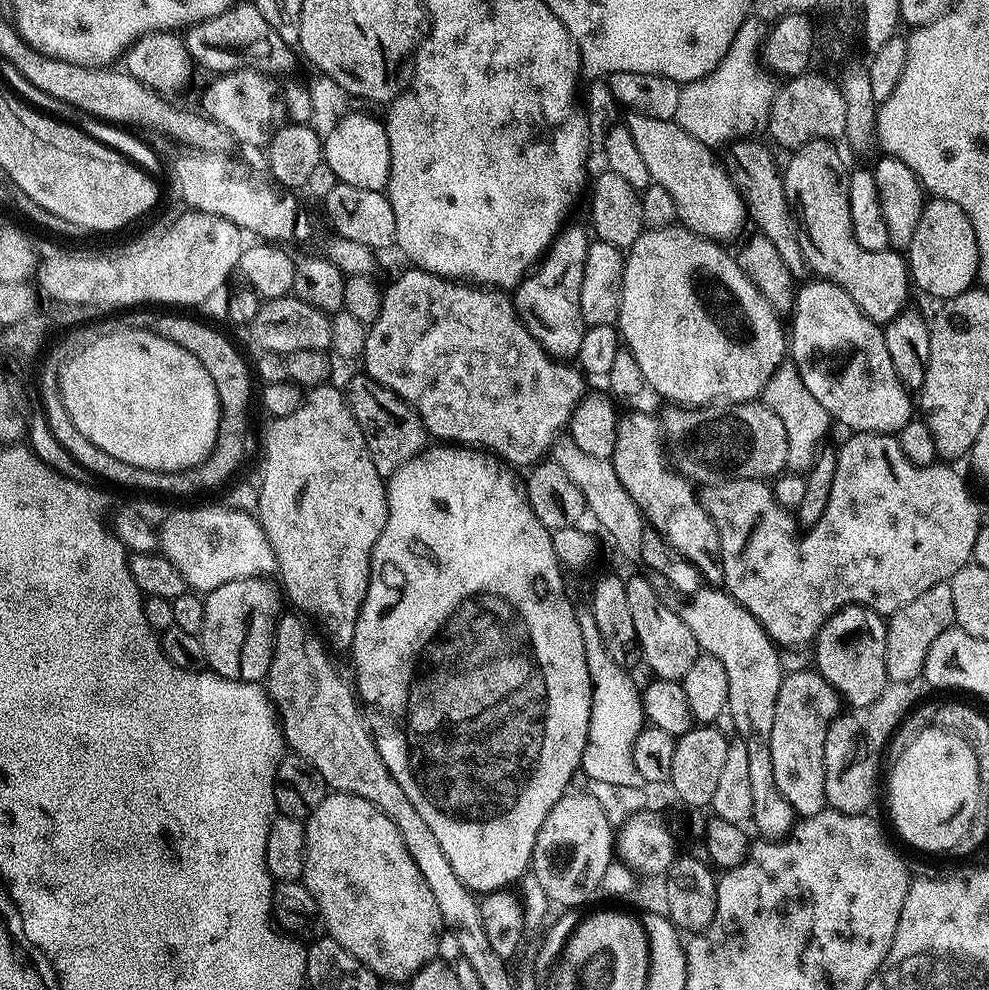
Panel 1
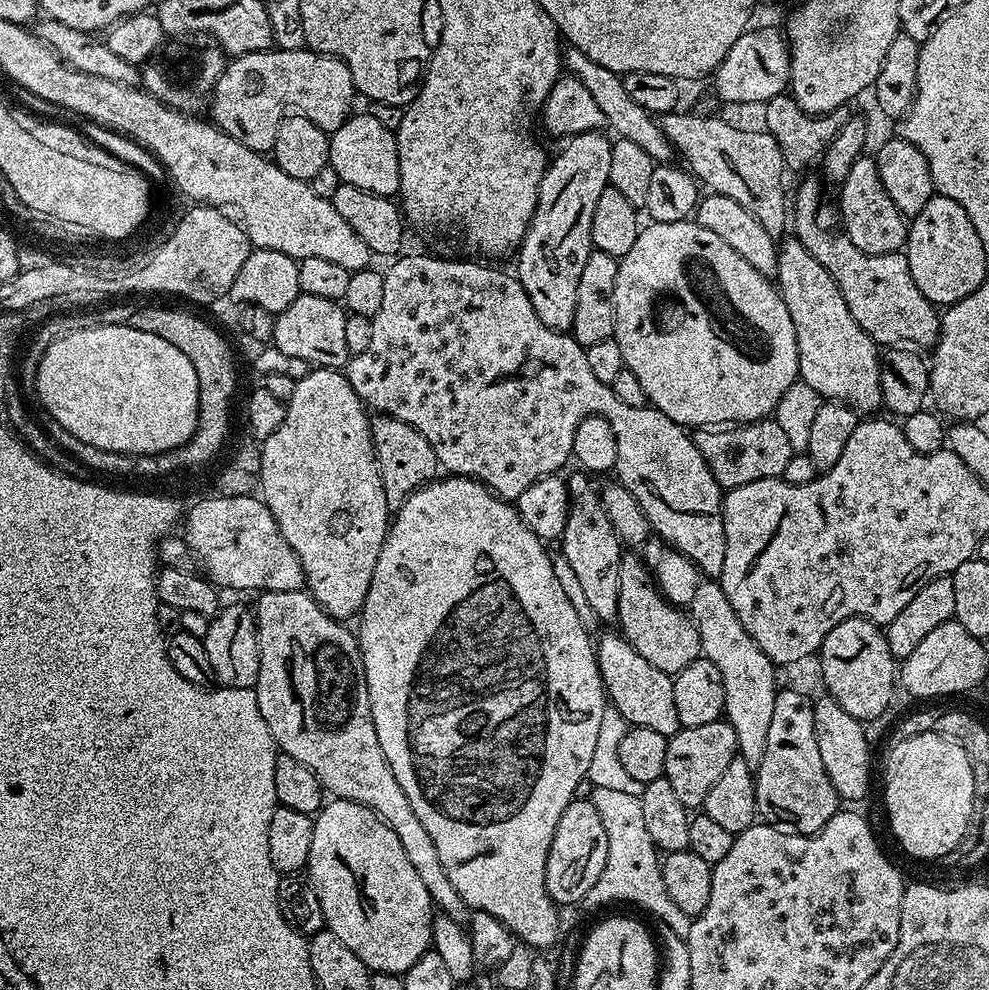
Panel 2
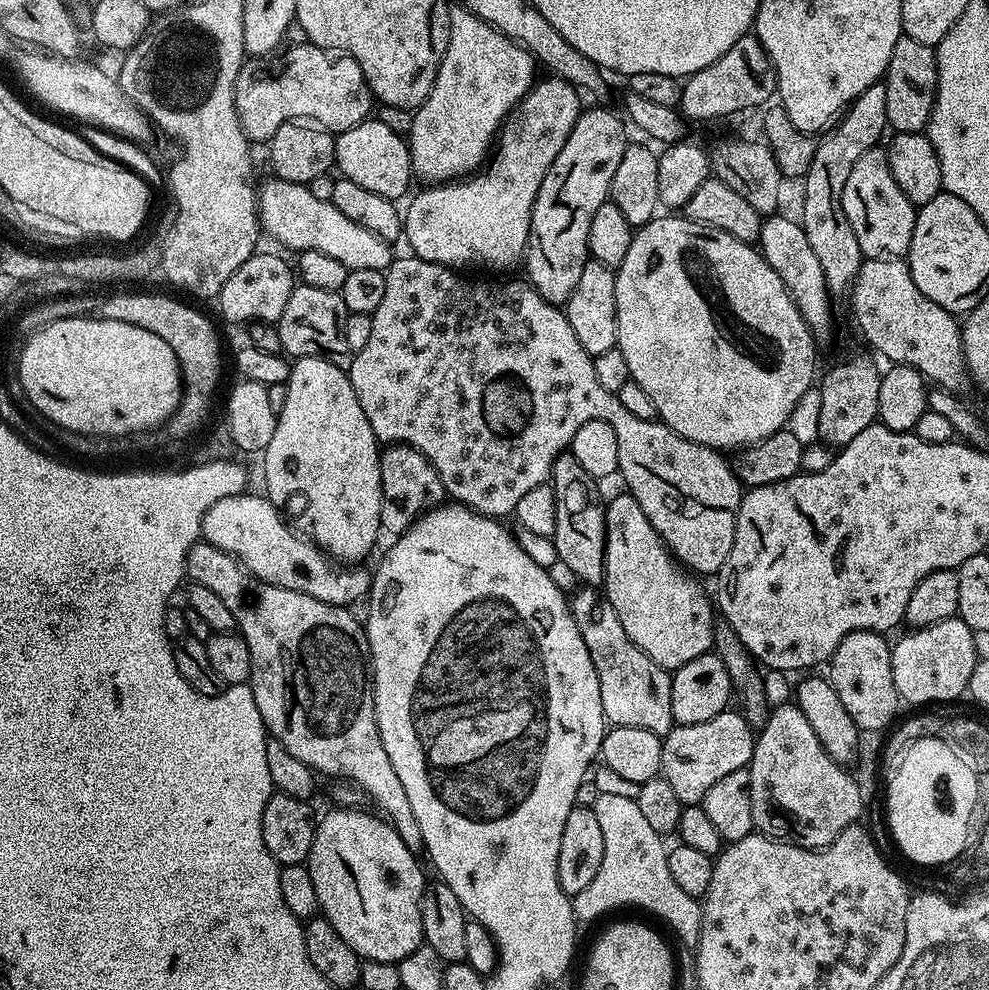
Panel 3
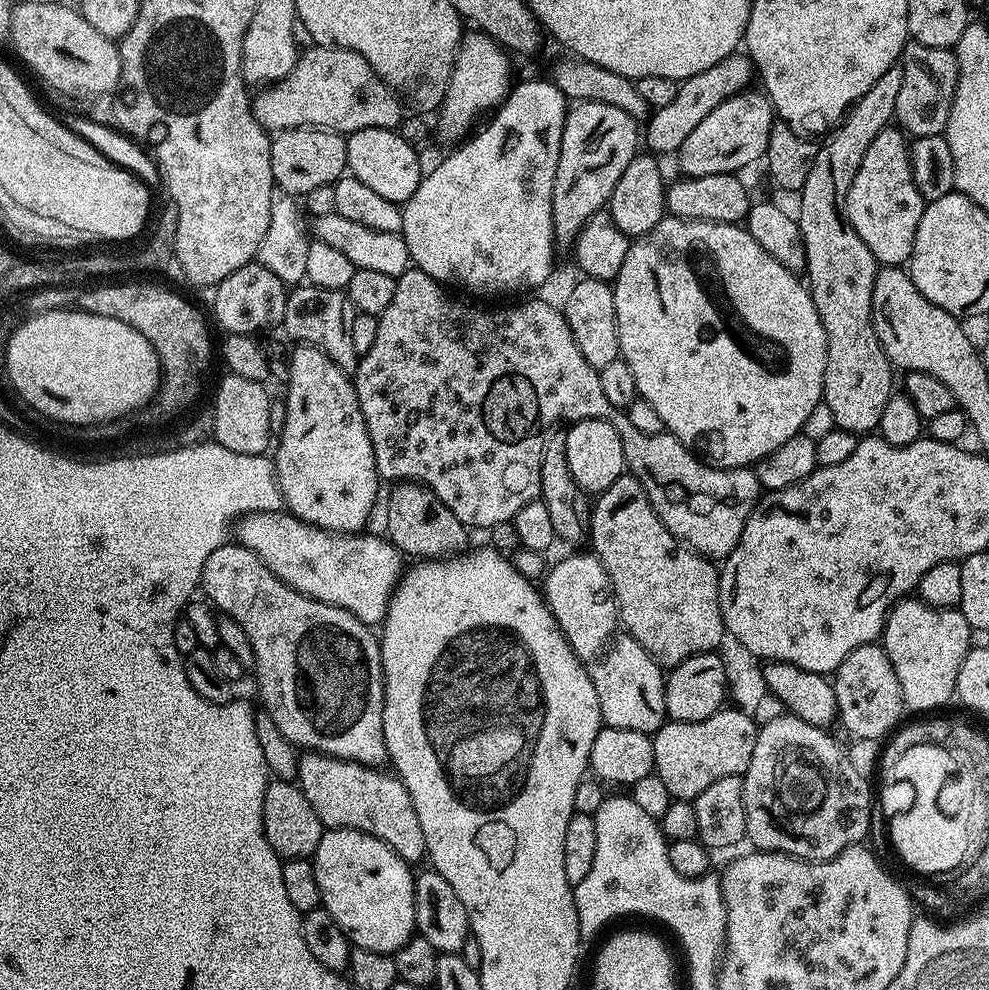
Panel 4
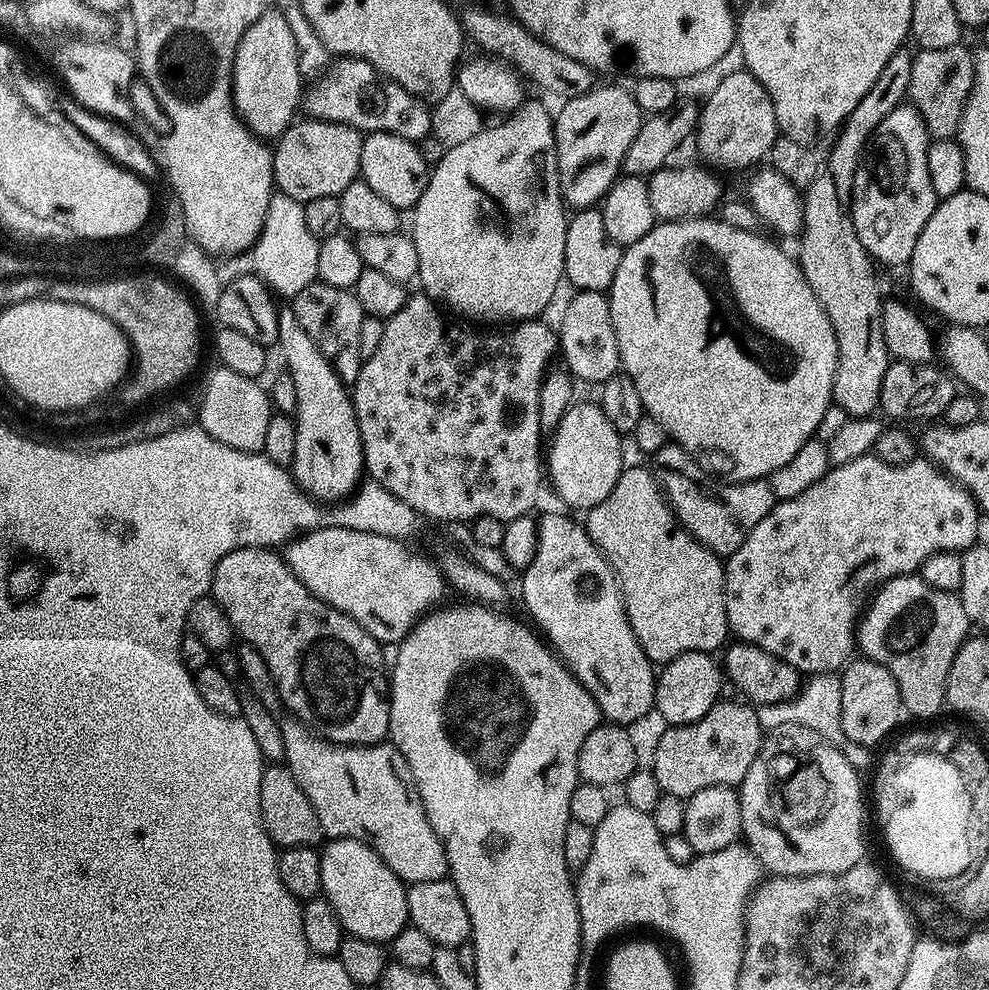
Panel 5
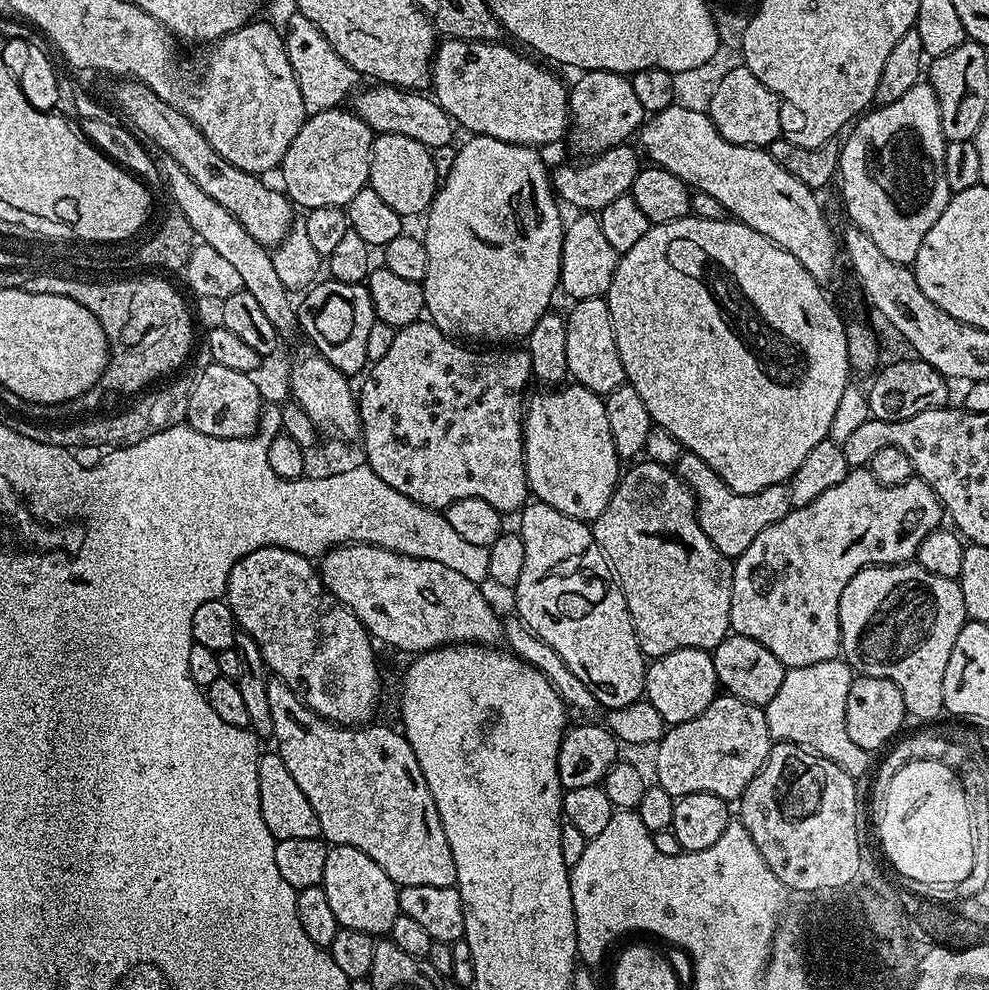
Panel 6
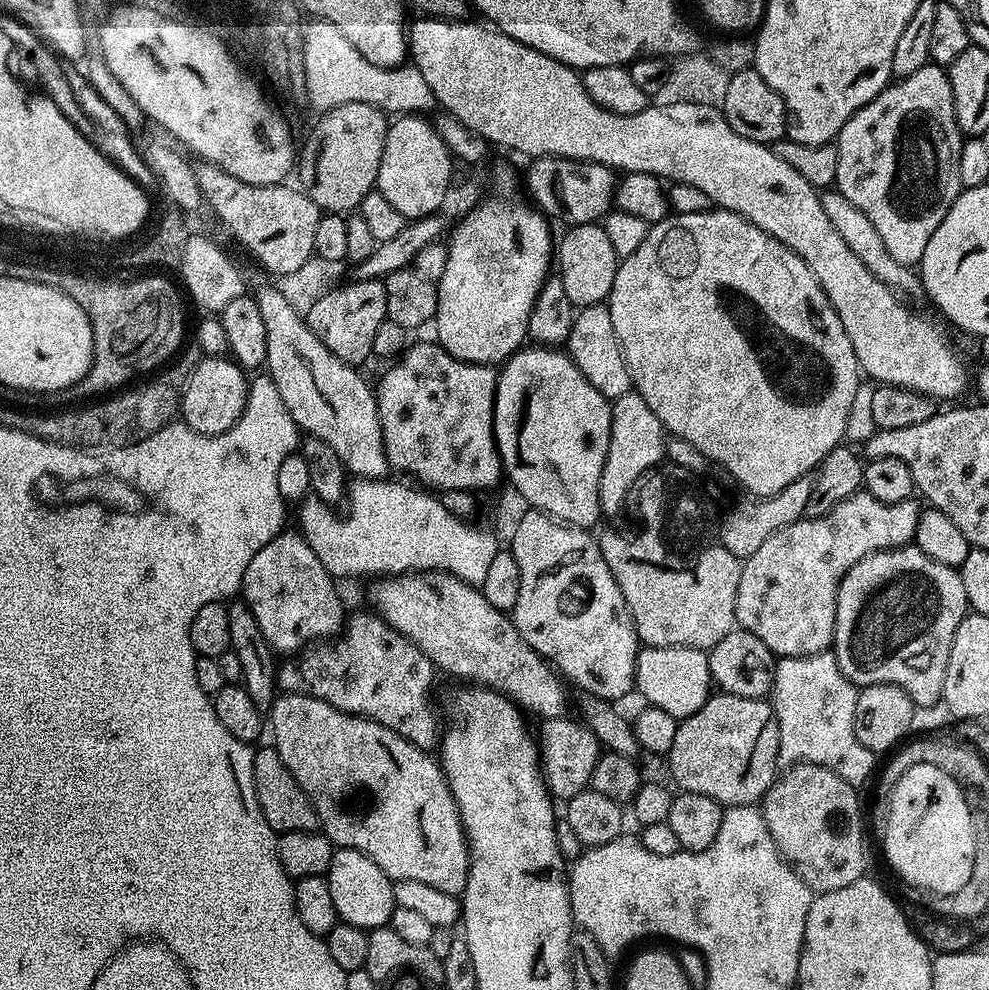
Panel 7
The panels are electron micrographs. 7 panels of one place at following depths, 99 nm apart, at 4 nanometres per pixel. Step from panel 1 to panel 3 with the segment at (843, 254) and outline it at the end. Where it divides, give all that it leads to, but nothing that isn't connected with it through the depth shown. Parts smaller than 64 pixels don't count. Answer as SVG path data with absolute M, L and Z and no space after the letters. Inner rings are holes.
M865 259L856 275L851 300L856 324L873 353L881 352L892 364L905 364L918 370L925 380L945 392L964 394L970 377L960 337L961 321L938 306L938 302L930 302L930 298L914 286L914 278L903 259Z

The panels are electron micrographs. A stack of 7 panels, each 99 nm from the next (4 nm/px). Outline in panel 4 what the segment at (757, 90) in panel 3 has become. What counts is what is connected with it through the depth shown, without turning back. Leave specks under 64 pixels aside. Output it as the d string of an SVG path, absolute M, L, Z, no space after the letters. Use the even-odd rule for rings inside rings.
M733 54L727 56L722 62L710 66L710 70L702 70L702 74L694 74L690 78L679 81L680 89L674 99L667 106L655 109L648 116L646 126L648 126L648 148L647 151L652 154L661 154L660 152L669 152L675 154L680 151L682 142L714 110L714 106L722 106L726 98L734 94L745 91L748 84L754 80L754 69L752 61L744 54Z

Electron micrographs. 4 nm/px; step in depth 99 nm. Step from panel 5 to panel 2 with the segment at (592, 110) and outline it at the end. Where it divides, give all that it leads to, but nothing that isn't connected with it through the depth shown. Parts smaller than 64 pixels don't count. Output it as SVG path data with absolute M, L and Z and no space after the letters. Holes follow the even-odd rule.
M600 130L579 132L565 143L568 145L557 156L551 157L536 193L536 209L532 215L532 222L515 257L517 260L514 275L519 280L522 290L526 290L534 306L534 314L538 314L538 318L542 318L542 322L546 322L546 326L550 326L556 332L568 332L572 327L578 306L578 281L582 279L586 258L590 258L590 254L594 251L592 246L594 206L598 198L602 198L602 190L609 187L612 140L604 137L604 134Z

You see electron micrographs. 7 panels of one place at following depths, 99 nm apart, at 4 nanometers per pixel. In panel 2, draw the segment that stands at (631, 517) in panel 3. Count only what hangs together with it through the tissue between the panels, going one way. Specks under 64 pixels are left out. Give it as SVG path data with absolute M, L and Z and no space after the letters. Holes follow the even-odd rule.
M636 554L621 555L618 575L622 577L622 586L618 590L618 625L623 639L627 640L630 647L642 654L650 666L662 670L670 677L686 670L690 662L701 659L700 635L695 623L685 613L684 617L677 605L665 599L641 557Z

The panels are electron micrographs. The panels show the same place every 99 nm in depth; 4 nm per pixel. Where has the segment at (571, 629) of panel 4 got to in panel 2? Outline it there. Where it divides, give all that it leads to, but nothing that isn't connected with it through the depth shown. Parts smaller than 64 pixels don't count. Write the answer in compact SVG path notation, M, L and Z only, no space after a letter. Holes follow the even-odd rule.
M604 636L595 645L596 659L600 663L600 673L611 707L618 709L629 725L658 730L658 734L666 737L673 736L681 729L678 709L674 707L673 677L650 666L650 662L634 651L627 640L616 636Z

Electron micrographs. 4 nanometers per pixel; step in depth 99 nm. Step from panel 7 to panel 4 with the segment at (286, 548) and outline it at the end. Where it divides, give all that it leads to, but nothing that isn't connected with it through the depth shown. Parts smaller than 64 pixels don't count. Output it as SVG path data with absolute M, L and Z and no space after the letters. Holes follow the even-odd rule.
M226 542L206 558L200 588L217 613L234 618L234 622L246 630L250 646L254 646L254 675L260 687L260 700L264 703L261 704L263 711L274 718L278 730L282 730L291 744L300 750L322 752L325 756L358 762L368 768L380 768L388 760L384 741L384 667L380 641L369 625L354 618L354 614L318 602L313 596L303 596L284 584L239 542Z

